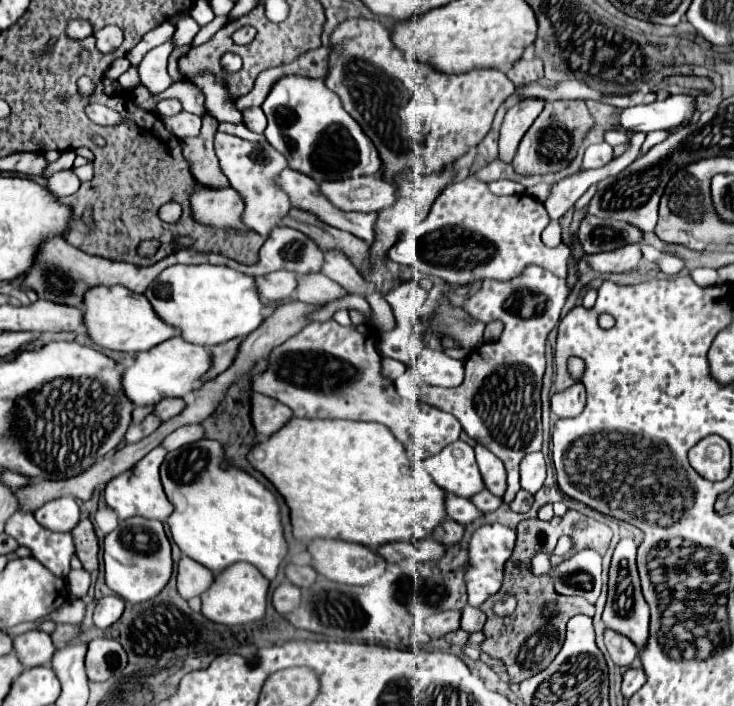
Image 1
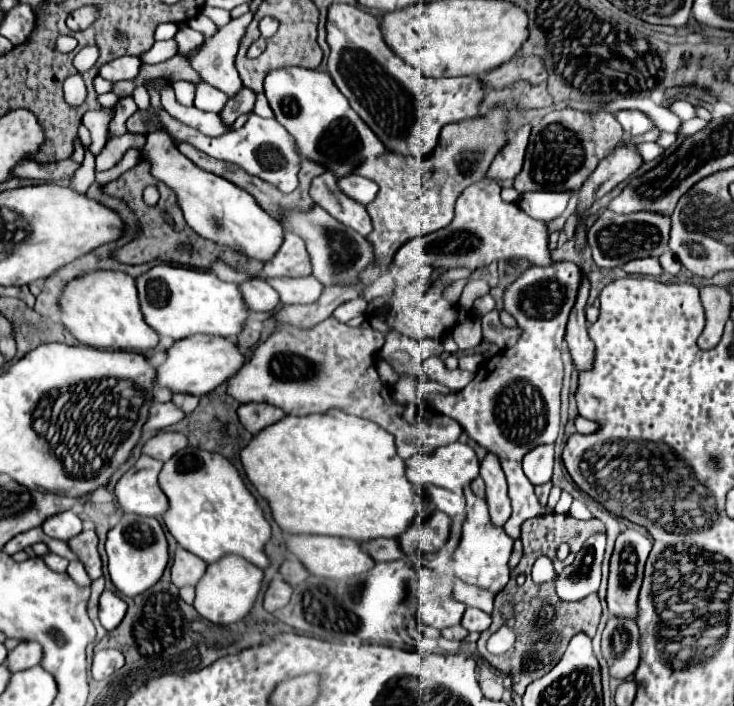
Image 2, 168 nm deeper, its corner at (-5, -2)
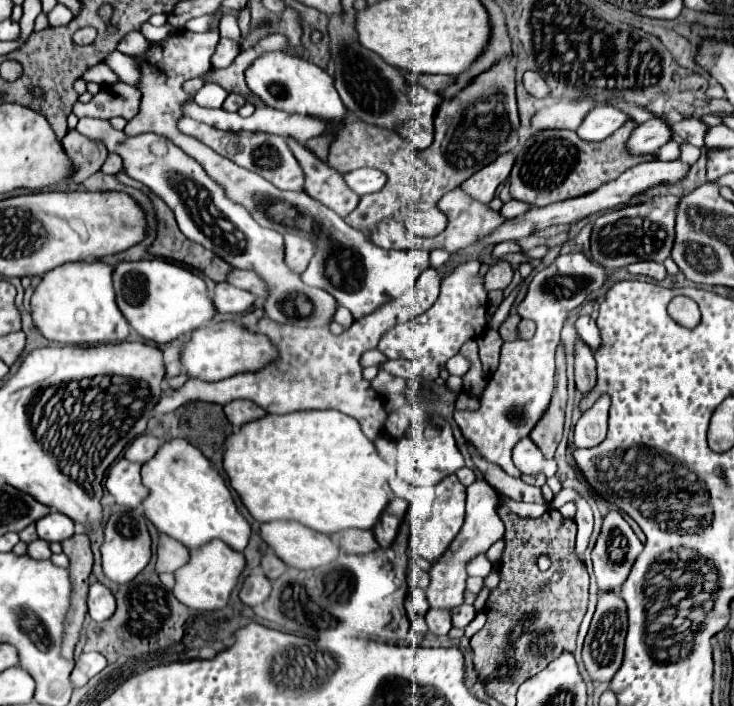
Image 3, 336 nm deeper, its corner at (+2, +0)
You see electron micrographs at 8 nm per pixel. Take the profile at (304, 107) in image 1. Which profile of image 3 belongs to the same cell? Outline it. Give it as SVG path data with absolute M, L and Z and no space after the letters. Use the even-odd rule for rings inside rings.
M271 51L257 57L251 63L251 67L247 67L245 71L245 83L253 93L257 93L263 101L267 101L269 107L279 111L307 113L307 115L321 117L325 121L341 121L347 111L327 71L323 71L321 67L317 67L315 63L303 57L285 51Z

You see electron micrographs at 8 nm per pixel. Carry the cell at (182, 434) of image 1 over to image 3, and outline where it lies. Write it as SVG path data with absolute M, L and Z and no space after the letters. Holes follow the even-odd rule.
M139 435L131 445L129 445L129 449L125 451L125 459L129 459L129 461L137 461L137 463L145 463L145 461L149 461L155 453L157 453L157 449L161 447L161 439L157 439L157 437L153 437L153 435Z

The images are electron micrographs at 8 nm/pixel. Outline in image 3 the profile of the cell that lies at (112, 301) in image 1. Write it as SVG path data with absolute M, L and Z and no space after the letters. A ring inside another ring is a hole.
M103 261L65 263L43 275L31 297L33 325L47 341L61 345L119 343L129 335L129 323L121 315L111 281L113 269Z

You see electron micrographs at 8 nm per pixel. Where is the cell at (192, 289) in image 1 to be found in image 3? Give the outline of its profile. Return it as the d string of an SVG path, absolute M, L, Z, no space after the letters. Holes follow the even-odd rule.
M163 259L117 263L113 269L113 285L117 305L123 317L127 317L131 329L135 329L143 339L155 343L179 339L215 317L215 307L205 281L189 269Z

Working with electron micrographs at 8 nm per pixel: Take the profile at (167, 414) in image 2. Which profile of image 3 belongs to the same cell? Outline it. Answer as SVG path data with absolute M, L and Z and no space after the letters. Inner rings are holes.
M427 269L421 273L415 287L405 291L399 299L385 303L375 313L357 319L351 329L343 331L341 335L333 335L329 327L297 327L297 325L281 325L263 317L257 323L257 331L271 337L271 341L279 347L279 359L265 367L259 373L243 373L223 381L207 383L189 379L181 389L167 389L161 395L161 401L155 407L157 415L171 413L185 405L187 401L205 401L205 403L219 403L225 405L235 399L251 399L267 413L293 413L303 409L335 409L341 411L361 423L361 431L375 441L383 433L383 425L387 413L383 409L383 399L371 389L371 383L363 379L359 359L365 351L375 349L383 333L393 329L399 321L411 321L411 317L423 315L435 299L439 297L439 277L435 269Z

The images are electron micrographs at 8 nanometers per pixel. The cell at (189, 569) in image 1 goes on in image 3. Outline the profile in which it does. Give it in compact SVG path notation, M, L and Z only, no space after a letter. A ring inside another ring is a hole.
M159 533L159 545L157 545L157 573L173 573L175 569L183 567L189 561L189 549L183 547L173 537L167 537L165 533Z

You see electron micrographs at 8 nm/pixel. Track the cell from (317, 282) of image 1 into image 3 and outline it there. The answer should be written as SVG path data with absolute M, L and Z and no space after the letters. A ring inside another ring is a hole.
M233 269L233 273L227 275L227 283L235 285L239 289L245 289L249 293L253 293L259 301L263 301L267 297L267 285L257 277L257 273L253 271L241 271L241 269Z

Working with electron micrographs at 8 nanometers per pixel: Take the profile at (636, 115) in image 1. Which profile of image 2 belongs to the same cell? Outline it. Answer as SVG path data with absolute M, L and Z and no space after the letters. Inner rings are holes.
M638 109L618 111L616 119L618 119L618 123L622 125L622 129L626 131L626 135L632 135L632 137L644 135L644 133L656 129L654 121L652 121L646 113L642 113L642 111L638 111Z

